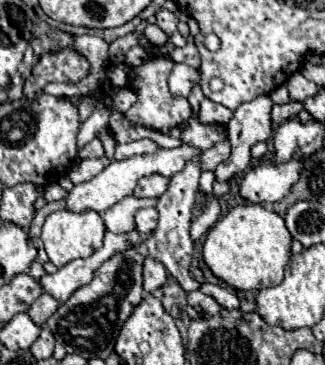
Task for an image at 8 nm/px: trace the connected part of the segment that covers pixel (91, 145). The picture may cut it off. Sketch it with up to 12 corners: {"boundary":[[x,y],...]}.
{"boundary":[[90,140],[78,158],[100,158],[104,156],[102,142]]}

